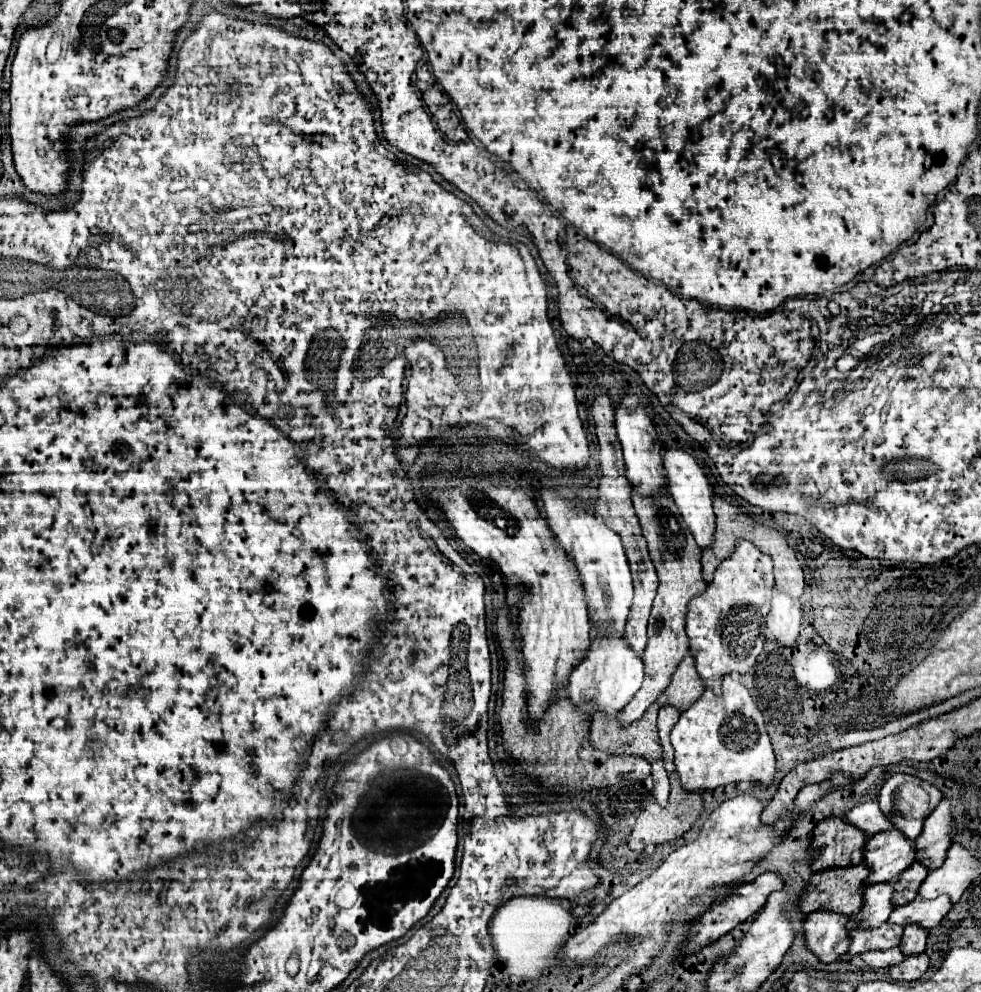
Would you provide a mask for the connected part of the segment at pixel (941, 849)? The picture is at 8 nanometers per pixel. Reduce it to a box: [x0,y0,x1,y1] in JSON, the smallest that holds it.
[916,798,952,870]

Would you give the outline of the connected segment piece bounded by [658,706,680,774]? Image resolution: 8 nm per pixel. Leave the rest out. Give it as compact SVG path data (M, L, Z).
M662 706L660 708L658 732L660 732L660 744L662 744L662 750L664 750L664 764L666 764L668 774L674 772L674 764L672 764L674 750L672 750L672 744L670 744L670 730L678 722L678 718L680 718L680 710L678 708L674 708L674 706Z

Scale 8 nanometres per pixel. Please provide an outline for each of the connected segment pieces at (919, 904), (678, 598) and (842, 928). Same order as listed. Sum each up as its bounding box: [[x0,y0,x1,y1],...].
[[890,894,952,930],[620,488,706,724],[804,910,850,964]]

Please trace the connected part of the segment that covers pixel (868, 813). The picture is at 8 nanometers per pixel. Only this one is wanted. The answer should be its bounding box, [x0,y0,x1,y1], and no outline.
[848,800,894,836]

